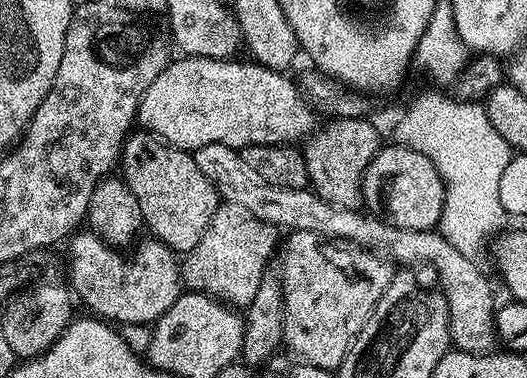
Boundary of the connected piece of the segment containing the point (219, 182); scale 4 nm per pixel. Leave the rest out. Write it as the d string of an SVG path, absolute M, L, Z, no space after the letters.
M204 145L197 147L192 154L196 161L196 169L200 169L200 173L204 173L204 177L208 177L208 181L212 181L212 185L218 190L219 200L248 209L248 213L252 213L252 217L260 221L271 223L272 226L287 232L311 231L317 235L324 235L327 239L353 241L359 247L367 249L378 249L378 246L382 246L381 250L395 264L402 263L398 265L431 263L439 281L442 282L440 291L446 296L446 308L450 311L451 344L457 350L473 355L484 355L495 350L494 291L490 288L485 273L478 268L479 264L464 257L464 253L452 249L452 245L448 245L448 241L444 241L444 237L438 234L437 230L409 231L392 227L381 218L378 220L370 215L362 215L361 210L340 209L306 187L292 189L272 185L247 169L241 154L228 145Z

